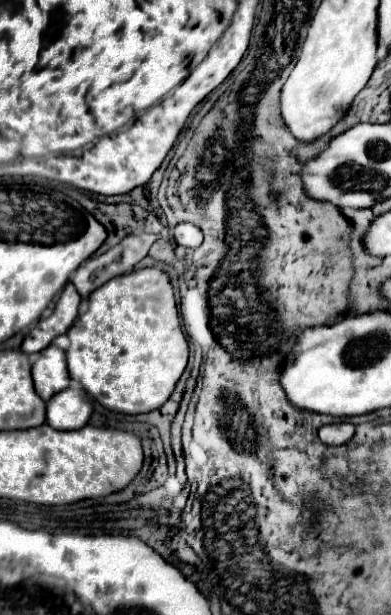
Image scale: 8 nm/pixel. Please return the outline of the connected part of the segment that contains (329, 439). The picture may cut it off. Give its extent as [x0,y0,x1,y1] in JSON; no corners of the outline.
[318,422,354,446]

